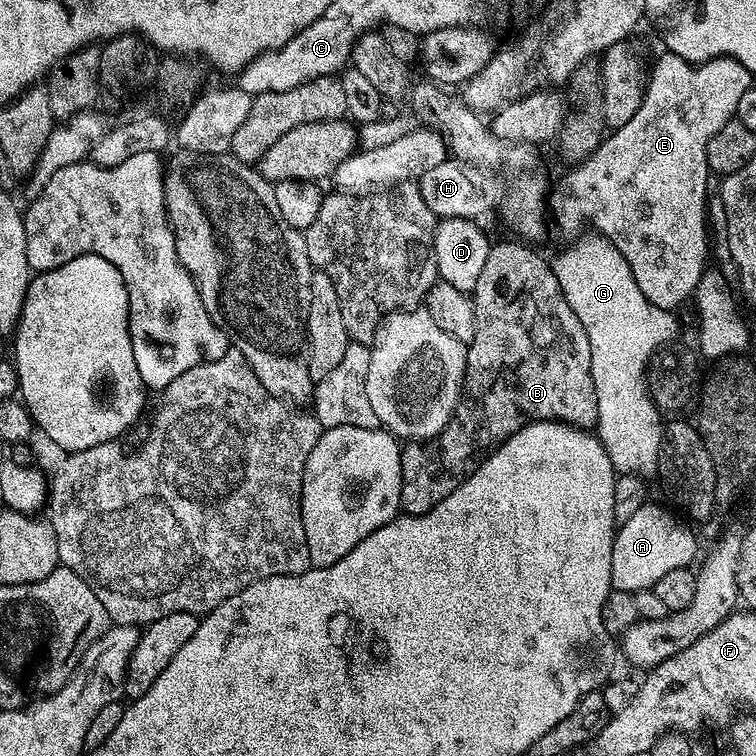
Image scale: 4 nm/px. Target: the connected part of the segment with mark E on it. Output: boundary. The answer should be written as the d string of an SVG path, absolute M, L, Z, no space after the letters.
M665 51L663 55L664 57L653 68L651 65L647 73L644 97L642 106L638 106L638 114L634 114L634 118L630 118L626 126L609 131L598 146L598 150L594 150L594 154L590 154L579 164L569 167L567 169L569 172L561 178L560 185L556 189L554 187L551 189L550 216L551 219L552 216L556 219L556 228L562 235L572 236L568 238L579 237L583 233L580 231L583 230L584 224L593 224L596 227L593 229L599 235L606 237L620 251L622 258L626 258L634 274L634 282L638 282L638 290L642 290L642 294L646 294L646 298L654 302L654 306L676 310L679 304L684 304L691 296L693 299L697 295L702 274L710 266L710 260L708 260L708 179L710 179L710 173L706 146L710 146L710 138L714 138L714 134L718 134L718 130L722 130L722 126L726 126L726 122L730 122L735 117L738 101L742 99L742 94L746 94L748 88L753 87L754 78L746 70L746 66L742 66L737 60L732 60L728 56L714 56L704 64L689 64L687 60L678 58L678 54L673 52Z

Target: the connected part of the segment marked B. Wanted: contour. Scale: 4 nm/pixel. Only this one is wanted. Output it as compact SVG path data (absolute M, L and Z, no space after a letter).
M508 242L506 244L493 243L486 254L486 263L482 266L482 275L474 289L476 302L476 321L478 330L474 330L472 343L467 345L468 357L466 358L466 370L464 371L464 387L460 398L460 404L456 413L452 415L452 421L442 430L434 442L408 442L403 445L400 457L402 458L402 494L400 495L401 509L407 515L421 516L426 514L442 498L454 494L474 470L478 470L481 462L491 456L501 444L504 444L520 428L532 424L535 420L558 420L561 424L570 424L573 428L591 429L598 418L598 394L594 394L594 378L590 370L590 338L586 338L586 330L582 322L578 322L578 314L570 310L570 302L566 302L566 294L562 294L562 286L558 286L558 278L554 274L551 263L543 260L532 248L526 248L522 244Z

